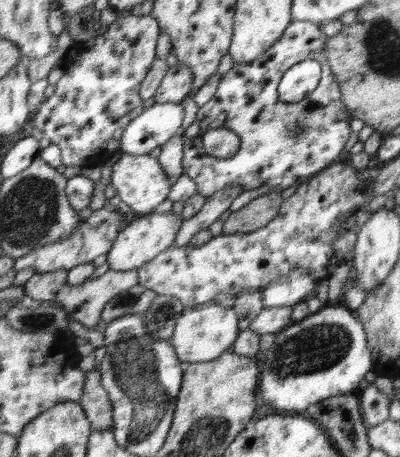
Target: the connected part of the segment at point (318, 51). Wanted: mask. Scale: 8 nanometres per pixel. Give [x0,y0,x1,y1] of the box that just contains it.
[184,20,353,198]

